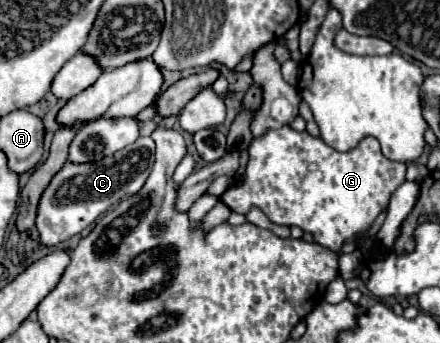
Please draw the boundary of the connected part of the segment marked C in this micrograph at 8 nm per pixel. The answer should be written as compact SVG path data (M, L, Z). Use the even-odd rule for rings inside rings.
M138 138L134 144L122 148L114 156L106 156L100 162L90 162L90 164L72 164L66 162L64 168L52 178L48 188L44 190L44 200L40 200L38 206L38 218L36 218L36 228L40 232L40 240L44 246L56 246L76 234L80 234L86 226L90 226L100 214L104 214L108 208L118 204L120 200L134 196L146 182L150 170L154 164L154 140L152 138Z

